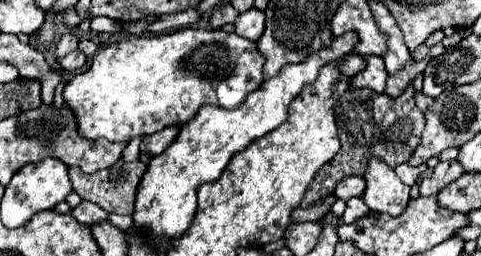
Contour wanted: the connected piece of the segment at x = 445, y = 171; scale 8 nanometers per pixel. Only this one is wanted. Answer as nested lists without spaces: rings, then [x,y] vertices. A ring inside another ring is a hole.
[[[457,160],[439,162],[435,166],[433,174],[419,184],[419,192],[424,197],[431,196],[431,194],[439,194],[447,184],[451,184],[453,180],[457,180],[461,174],[463,174],[463,170],[461,170],[461,164]]]

